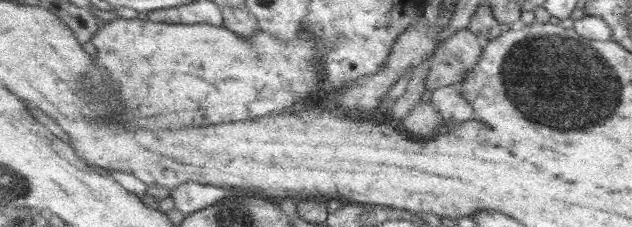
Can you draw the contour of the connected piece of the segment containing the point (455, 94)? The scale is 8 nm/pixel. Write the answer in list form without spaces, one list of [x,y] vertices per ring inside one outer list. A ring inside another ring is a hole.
[[[460,82],[438,87],[430,97],[431,104],[443,114],[443,126],[448,128],[455,122],[473,119],[473,108],[462,94]]]

